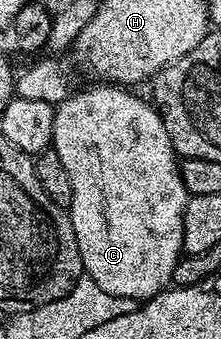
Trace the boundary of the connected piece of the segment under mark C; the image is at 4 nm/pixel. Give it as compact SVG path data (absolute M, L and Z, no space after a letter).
M108 82L98 83L97 88L85 88L82 92L74 91L62 104L55 108L55 126L53 127L52 147L59 154L63 166L67 166L67 175L71 178L71 206L69 221L75 230L75 242L79 242L79 258L84 275L92 278L99 290L107 290L107 294L115 294L119 298L131 298L138 302L150 300L173 284L173 271L183 255L181 238L183 236L183 214L189 201L189 191L183 186L179 157L173 148L171 138L167 134L167 126L163 126L163 118L156 107L148 99L136 96L136 91L125 86L114 86Z

